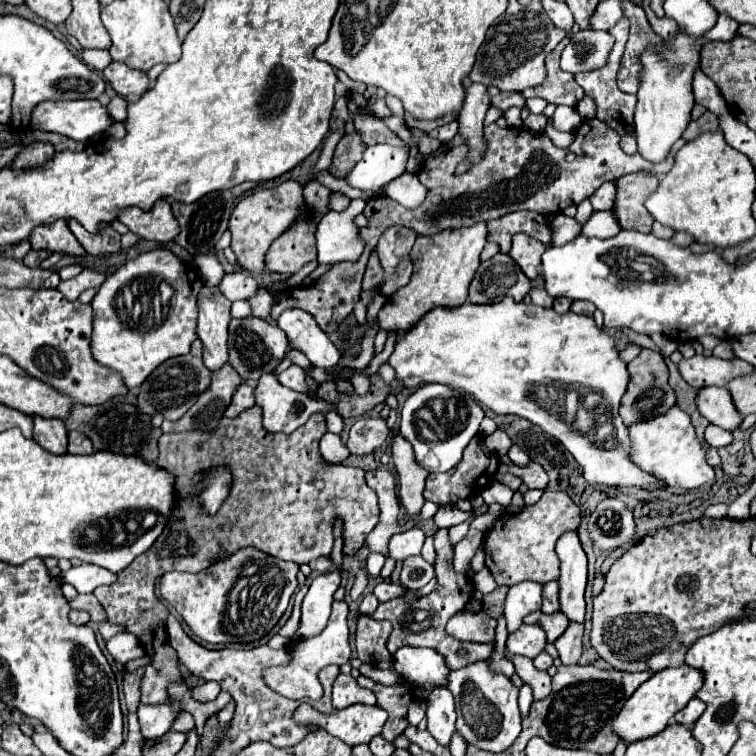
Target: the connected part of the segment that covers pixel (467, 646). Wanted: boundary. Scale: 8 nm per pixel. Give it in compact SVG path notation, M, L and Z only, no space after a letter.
M438 529L434 535L434 547L436 547L436 579L440 589L434 589L430 595L420 597L412 603L404 603L402 599L392 599L386 603L380 603L380 607L372 613L374 619L390 619L394 625L392 631L392 653L402 647L402 645L416 645L416 647L432 647L436 649L440 655L444 655L446 663L450 665L450 669L460 669L466 667L468 663L476 661L476 657L486 659L492 653L492 643L462 643L450 635L446 635L444 627L446 621L450 619L450 615L458 613L460 609L464 609L470 600L470 596L474 593L474 583L471 578L466 575L458 575L452 569L452 547L448 543L448 529Z

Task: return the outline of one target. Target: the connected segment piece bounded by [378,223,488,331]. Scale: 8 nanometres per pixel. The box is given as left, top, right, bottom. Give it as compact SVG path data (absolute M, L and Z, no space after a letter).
M474 223L472 227L460 227L460 231L440 231L432 237L418 237L412 249L412 279L406 287L398 289L392 297L388 297L388 303L378 313L380 327L386 331L406 331L432 307L456 307L466 303L470 281L480 265L480 253L486 243L486 233L486 223Z

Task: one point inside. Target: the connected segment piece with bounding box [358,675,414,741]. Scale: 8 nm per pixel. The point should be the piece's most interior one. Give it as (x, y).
(395, 699)

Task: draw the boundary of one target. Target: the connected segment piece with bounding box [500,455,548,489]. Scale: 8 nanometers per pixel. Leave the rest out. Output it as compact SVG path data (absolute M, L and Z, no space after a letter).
M507 455L500 457L501 463L508 466L509 473L520 477L530 489L546 489L548 485L548 475L542 471L542 467L534 461L528 461L528 465L518 467L514 465Z

